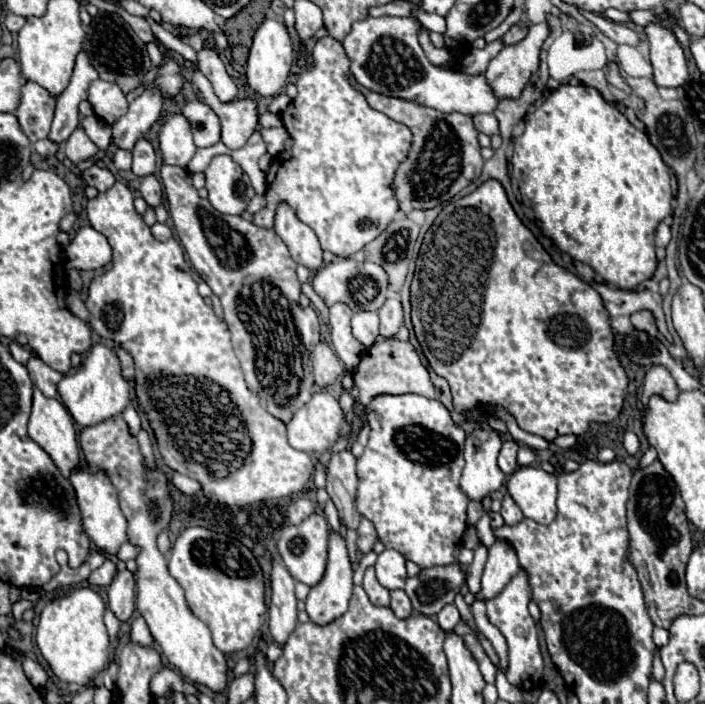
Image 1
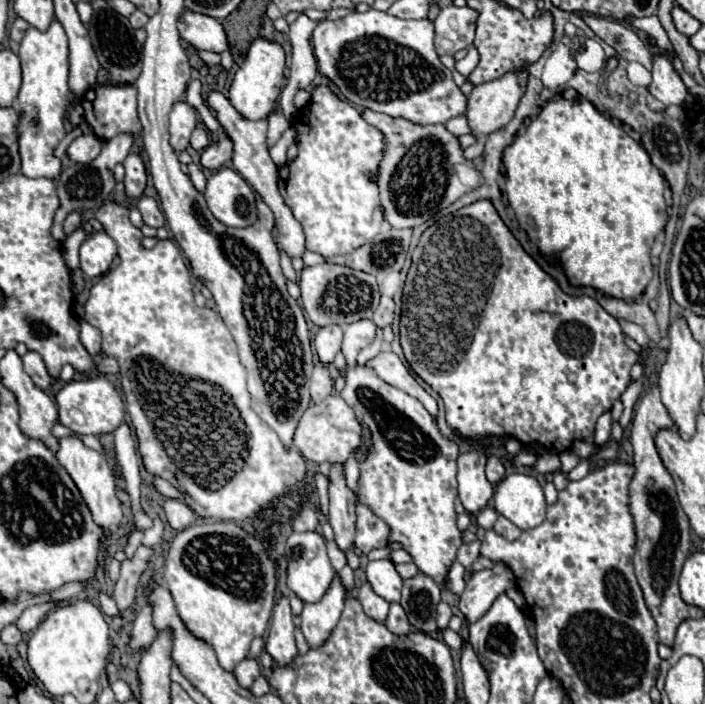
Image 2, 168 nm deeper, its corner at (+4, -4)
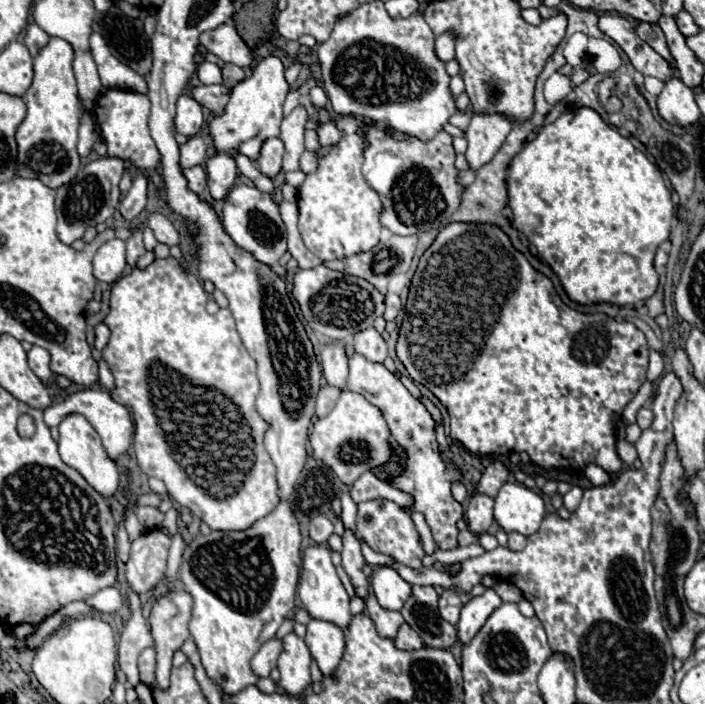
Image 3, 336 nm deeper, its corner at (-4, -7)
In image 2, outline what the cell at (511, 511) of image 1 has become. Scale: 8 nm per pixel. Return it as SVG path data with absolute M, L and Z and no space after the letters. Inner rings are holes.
M498 516L498 520L496 520L496 524L494 524L494 530L500 534L500 536L504 536L506 540L516 540L518 536L520 536L520 528L516 528L510 520L506 520L504 516Z

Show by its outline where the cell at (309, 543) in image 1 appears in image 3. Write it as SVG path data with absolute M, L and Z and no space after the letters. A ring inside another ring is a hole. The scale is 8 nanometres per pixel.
M308 545L304 549L304 557L302 557L302 573L300 573L300 581L298 581L298 597L302 601L302 605L306 607L306 611L314 617L314 619L322 619L322 621L332 621L338 627L346 629L352 615L348 609L350 597L342 585L342 581L336 575L336 567L330 559L330 547L328 545Z

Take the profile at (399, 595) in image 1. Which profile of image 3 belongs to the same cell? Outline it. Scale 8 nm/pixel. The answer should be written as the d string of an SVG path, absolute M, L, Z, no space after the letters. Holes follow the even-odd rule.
M404 623L404 625L400 627L398 635L394 637L394 643L396 643L396 647L400 647L400 649L408 649L408 651L412 651L412 649L420 649L420 647L424 645L422 639L420 639L420 635L418 635L408 623Z

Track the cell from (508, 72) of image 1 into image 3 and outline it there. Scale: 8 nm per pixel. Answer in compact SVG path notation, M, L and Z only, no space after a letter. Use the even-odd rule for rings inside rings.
M474 113L470 127L466 131L468 151L466 159L472 169L480 169L492 159L492 155L502 147L508 133L512 131L510 117L502 113Z

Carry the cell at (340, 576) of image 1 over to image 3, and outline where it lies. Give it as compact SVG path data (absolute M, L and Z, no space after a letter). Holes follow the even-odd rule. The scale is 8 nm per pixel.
M310 619L304 641L322 675L332 675L344 653L344 629L330 621Z

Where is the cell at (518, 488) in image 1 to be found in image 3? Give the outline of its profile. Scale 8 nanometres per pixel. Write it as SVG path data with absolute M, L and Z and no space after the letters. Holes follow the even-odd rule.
M506 483L500 493L496 495L494 499L494 519L498 521L498 525L510 533L510 531L518 531L522 535L532 535L540 529L542 525L542 519L546 515L546 505L544 505L544 499L538 491L522 485L522 483Z

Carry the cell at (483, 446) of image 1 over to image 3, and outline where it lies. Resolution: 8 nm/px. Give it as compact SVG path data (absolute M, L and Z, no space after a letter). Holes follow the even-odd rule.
M472 493L470 505L468 505L468 511L466 511L466 519L468 519L470 531L482 533L482 531L490 529L490 525L494 523L492 507L494 507L494 499L492 497L488 497L484 493Z

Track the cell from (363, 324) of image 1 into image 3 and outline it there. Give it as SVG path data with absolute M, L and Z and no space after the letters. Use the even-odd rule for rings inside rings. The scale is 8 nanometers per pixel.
M368 327L354 335L354 351L364 355L368 361L376 361L376 363L382 363L388 355L386 341L374 327Z

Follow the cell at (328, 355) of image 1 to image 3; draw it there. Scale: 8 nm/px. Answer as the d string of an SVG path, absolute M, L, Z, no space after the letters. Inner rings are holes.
M324 383L318 391L318 399L316 399L316 415L318 417L324 417L334 405L336 405L336 399L340 397L340 389L338 387L332 387L328 383Z

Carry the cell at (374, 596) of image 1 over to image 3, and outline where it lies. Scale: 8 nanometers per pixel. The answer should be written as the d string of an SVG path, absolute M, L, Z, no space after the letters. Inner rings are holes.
M370 591L368 597L366 597L366 611L368 615L372 617L372 621L376 623L376 629L382 637L390 637L394 639L396 637L396 631L400 627L400 623L404 623L402 615L398 611L388 611L388 609L382 609L376 601L376 595Z

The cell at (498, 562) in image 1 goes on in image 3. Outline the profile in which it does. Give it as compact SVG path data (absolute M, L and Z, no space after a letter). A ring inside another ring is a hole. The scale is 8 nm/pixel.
M486 589L480 597L472 597L460 613L458 621L458 639L466 645L486 623L486 619L494 613L494 609L502 603L494 589Z

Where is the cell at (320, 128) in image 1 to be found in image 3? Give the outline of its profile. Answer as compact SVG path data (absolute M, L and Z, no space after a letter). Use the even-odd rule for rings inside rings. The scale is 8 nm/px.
M344 115L336 119L336 127L342 131L342 139L330 147L330 153L318 157L318 169L306 175L298 189L298 229L304 245L322 261L346 259L360 251L370 251L380 241L382 233L380 197L360 173L368 147L366 135L358 133L364 127L364 121Z

